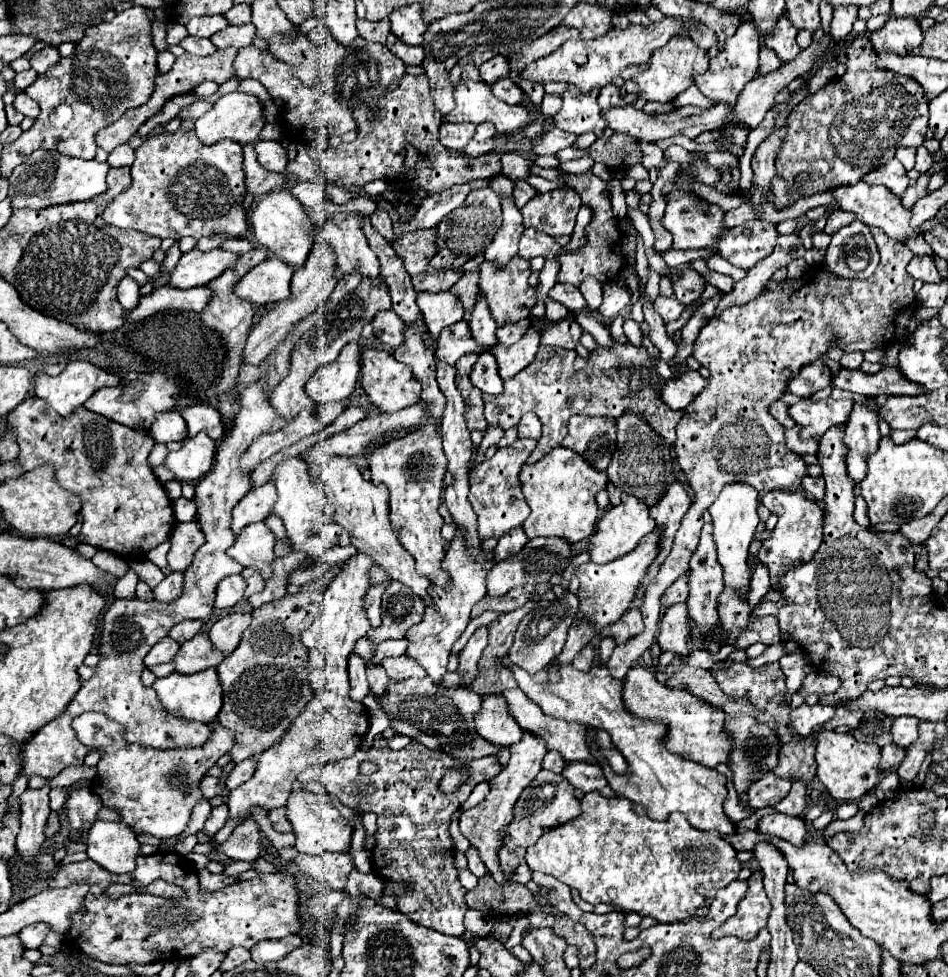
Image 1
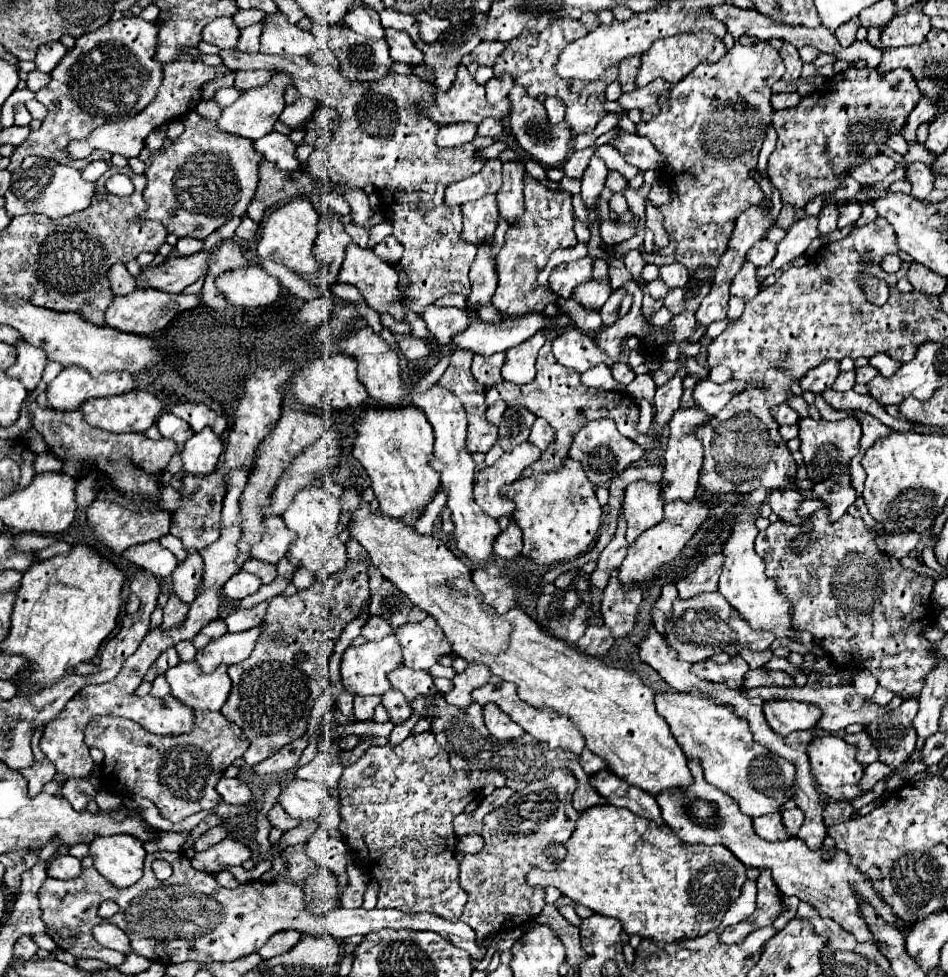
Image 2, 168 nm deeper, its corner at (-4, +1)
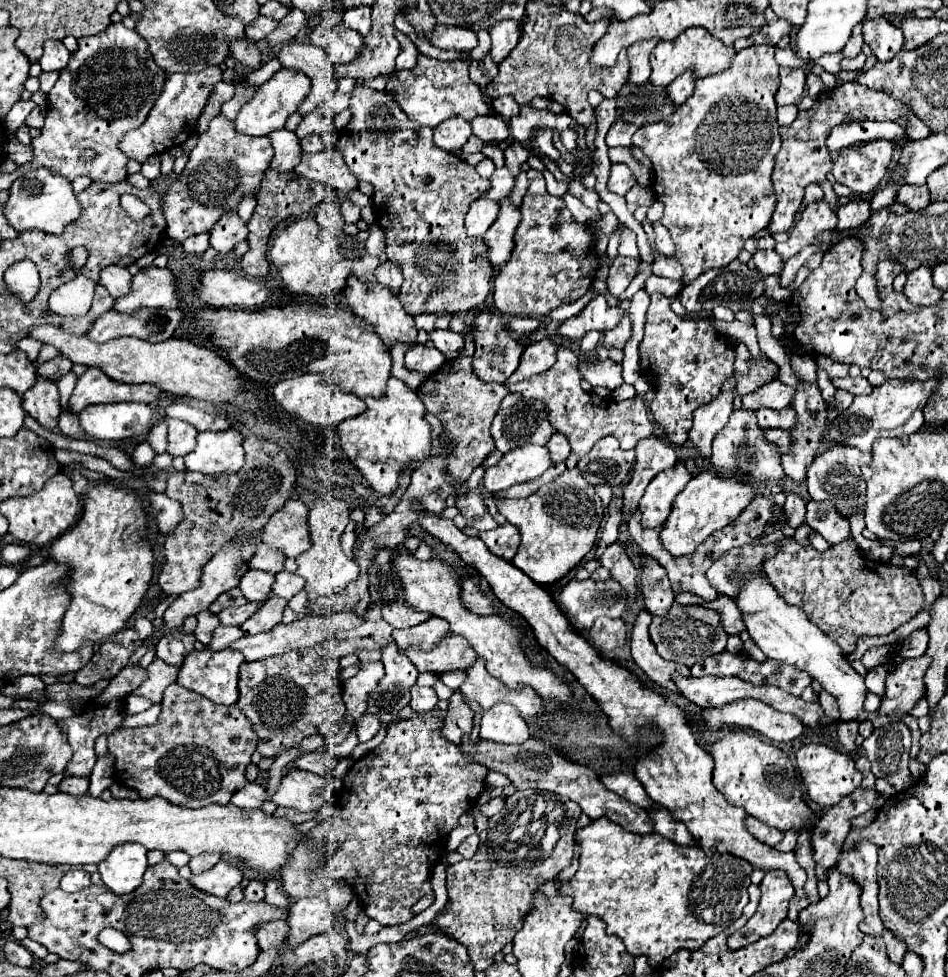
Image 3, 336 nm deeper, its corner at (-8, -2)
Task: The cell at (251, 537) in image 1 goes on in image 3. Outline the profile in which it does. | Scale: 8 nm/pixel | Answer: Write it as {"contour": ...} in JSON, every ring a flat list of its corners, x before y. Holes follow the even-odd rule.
{"contour":[[289,499,263,529,263,543,279,549,285,557,297,557,307,551,311,541,307,533,307,507,301,501]]}

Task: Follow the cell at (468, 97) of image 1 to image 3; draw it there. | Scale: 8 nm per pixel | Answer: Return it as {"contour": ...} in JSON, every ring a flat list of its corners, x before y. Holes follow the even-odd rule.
{"contour":[[419,55,413,69,395,71,393,79,387,83,387,91,393,91,397,95,397,101,407,117,429,127,437,127,439,123,453,117,473,121,475,117,493,115,485,93,469,79,469,61,439,61]]}

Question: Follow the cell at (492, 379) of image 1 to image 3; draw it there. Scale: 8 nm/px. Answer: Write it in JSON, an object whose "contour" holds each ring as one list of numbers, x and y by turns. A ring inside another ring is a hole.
{"contour":[[481,313,473,321,473,371,481,381,505,383,519,365,523,345,505,331,505,321,491,313]]}

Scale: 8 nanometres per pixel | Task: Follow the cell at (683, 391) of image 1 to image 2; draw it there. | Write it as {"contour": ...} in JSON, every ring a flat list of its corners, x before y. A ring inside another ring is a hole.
{"contour":[[709,378,699,382,693,398,697,402,699,408,703,408,707,414,715,416,735,394,743,392,747,388,747,382,739,382,739,380,731,380,727,384,715,384]]}

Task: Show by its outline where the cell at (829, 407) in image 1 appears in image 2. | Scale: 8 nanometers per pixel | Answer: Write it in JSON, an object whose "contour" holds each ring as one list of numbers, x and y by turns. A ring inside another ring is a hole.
{"contour":[[803,418,799,420,799,438,801,438,801,454,807,466,807,474,813,484,823,482,835,474,843,474,853,456,859,454,861,426,855,418,843,418,837,422]]}

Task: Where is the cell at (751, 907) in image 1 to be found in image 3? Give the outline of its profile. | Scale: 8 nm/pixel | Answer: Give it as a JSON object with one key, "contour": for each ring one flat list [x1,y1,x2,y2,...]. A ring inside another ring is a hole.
{"contour":[[767,871,759,887,763,893,759,907,755,915,745,923,745,927,729,935,727,939,729,949,741,949,763,935,771,935,779,921,787,917,787,905,795,895,791,883,787,881,787,875,779,871]]}

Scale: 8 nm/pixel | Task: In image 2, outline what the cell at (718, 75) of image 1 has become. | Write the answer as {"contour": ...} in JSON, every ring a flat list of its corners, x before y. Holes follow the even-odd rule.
{"contour":[[743,36,735,42,735,46,713,64,701,62,691,74,679,80,671,92,665,106,657,118,649,122,639,122,637,132,653,142,653,146,665,156,665,170,671,176,687,174,697,182,667,182,671,190,671,200,661,206,663,226,669,240,675,242,675,260,687,268,693,276,699,268,715,268,721,254,727,250,729,236,733,232,735,220,741,212,751,206,759,206,763,202,763,190,749,176,757,166,757,156,767,136,767,126,773,122,771,94,773,84,781,80,785,74,785,66,781,62,779,50,771,44,759,44,759,40]]}

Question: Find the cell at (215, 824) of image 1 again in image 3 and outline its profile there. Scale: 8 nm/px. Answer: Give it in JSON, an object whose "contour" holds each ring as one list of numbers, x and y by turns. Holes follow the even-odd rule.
{"contour":[[203,853,203,855,193,857,193,859,189,861,189,867,191,867,193,873,201,873,201,871,205,871,205,869,211,869,219,859,221,859,219,853,217,853,217,855,215,855,215,853]]}

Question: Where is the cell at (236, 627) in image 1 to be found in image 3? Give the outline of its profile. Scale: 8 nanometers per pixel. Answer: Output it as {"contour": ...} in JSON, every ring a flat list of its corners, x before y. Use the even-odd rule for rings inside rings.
{"contour":[[271,595,271,597,261,605,261,609,241,625,243,633,245,633,245,635,255,635,255,633,273,629,277,623,281,623,285,605,287,605,285,599]]}

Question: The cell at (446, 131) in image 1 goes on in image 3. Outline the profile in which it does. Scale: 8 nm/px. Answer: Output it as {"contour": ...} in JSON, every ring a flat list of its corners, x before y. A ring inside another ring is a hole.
{"contour":[[455,117,455,121,443,121,443,125,437,125,435,127,435,135,433,135,433,141,439,149,445,149,445,151,459,151,467,139,473,135,473,129,471,129,471,123,467,121,459,121,459,117]]}

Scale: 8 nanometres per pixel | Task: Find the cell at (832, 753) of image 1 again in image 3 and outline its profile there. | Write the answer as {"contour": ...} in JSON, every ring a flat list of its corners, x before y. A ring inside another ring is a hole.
{"contour":[[815,743,803,745,797,751,797,767,799,767,803,783,807,787,809,799,823,807,837,805,843,797,851,795,861,785,861,779,863,779,861,771,857,771,853,759,847,753,827,747,827,745,815,745]]}

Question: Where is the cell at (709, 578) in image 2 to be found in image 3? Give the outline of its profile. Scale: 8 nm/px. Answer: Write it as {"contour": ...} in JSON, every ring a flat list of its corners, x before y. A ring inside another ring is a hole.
{"contour":[[755,543,729,549,725,557,717,559,707,569,707,579,719,593,729,595,733,599,737,597,743,577,747,577,747,573,753,573,755,569,763,569,763,557,767,557,767,553,773,551,775,545,755,545]]}

